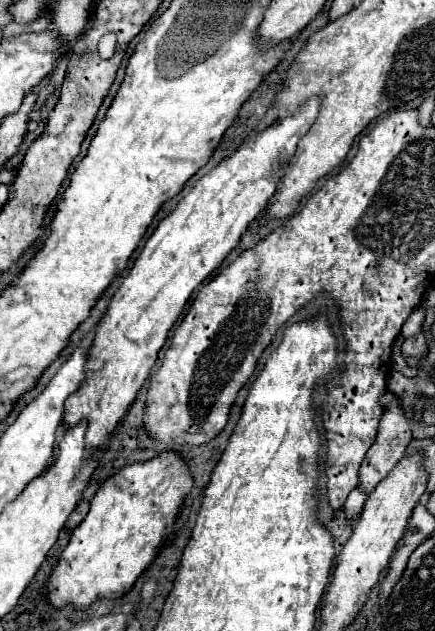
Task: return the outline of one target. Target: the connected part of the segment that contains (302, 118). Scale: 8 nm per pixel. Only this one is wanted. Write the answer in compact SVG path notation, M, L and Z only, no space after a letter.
M308 97L300 103L294 115L278 119L246 139L192 187L172 215L160 221L134 261L134 267L112 297L108 311L96 329L86 367L88 379L66 401L64 429L58 433L58 439L68 427L86 417L86 447L96 449L104 445L106 437L134 403L136 393L156 363L158 351L166 343L168 331L184 311L192 291L210 277L210 273L238 245L248 225L272 201L292 153L296 153L298 141L308 133L318 117L320 103L322 97Z

